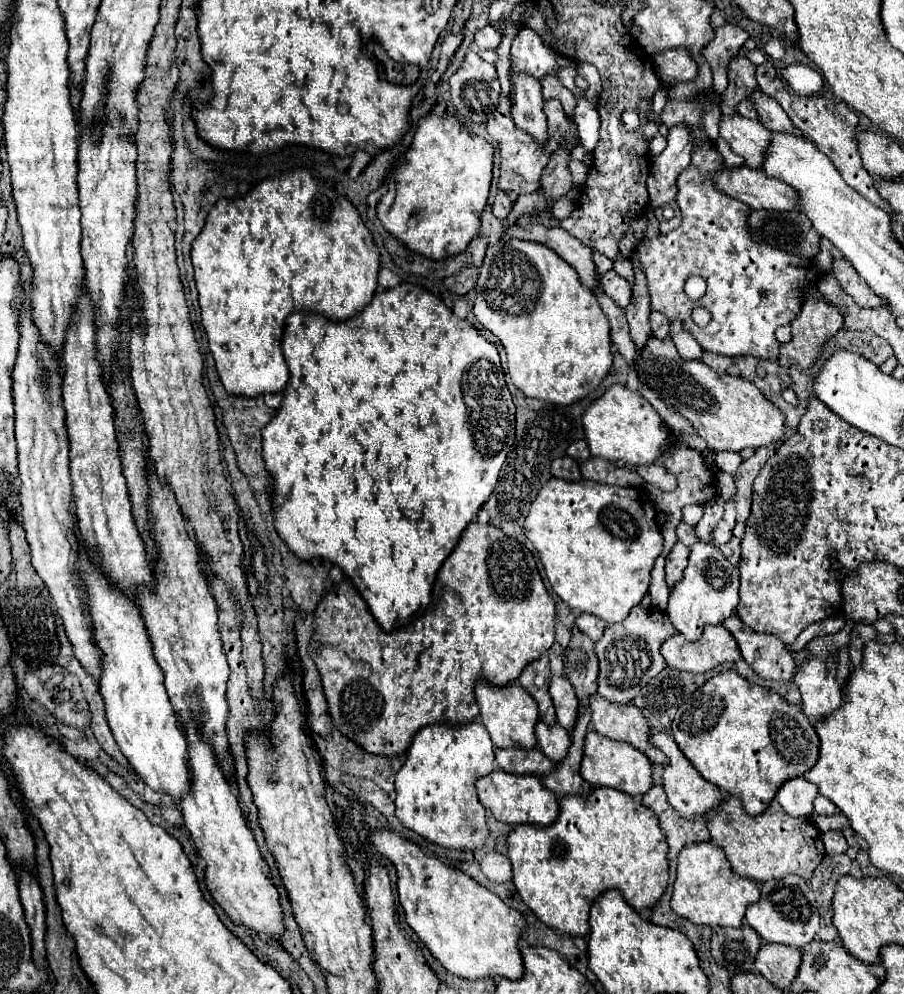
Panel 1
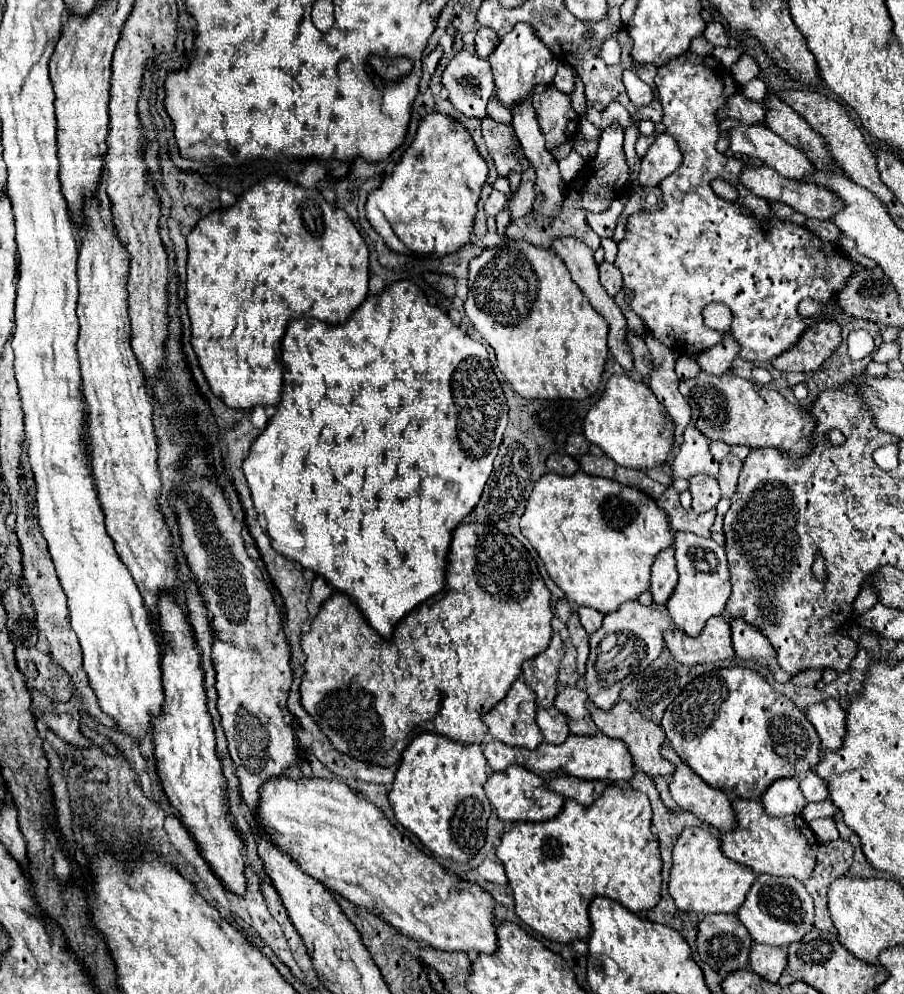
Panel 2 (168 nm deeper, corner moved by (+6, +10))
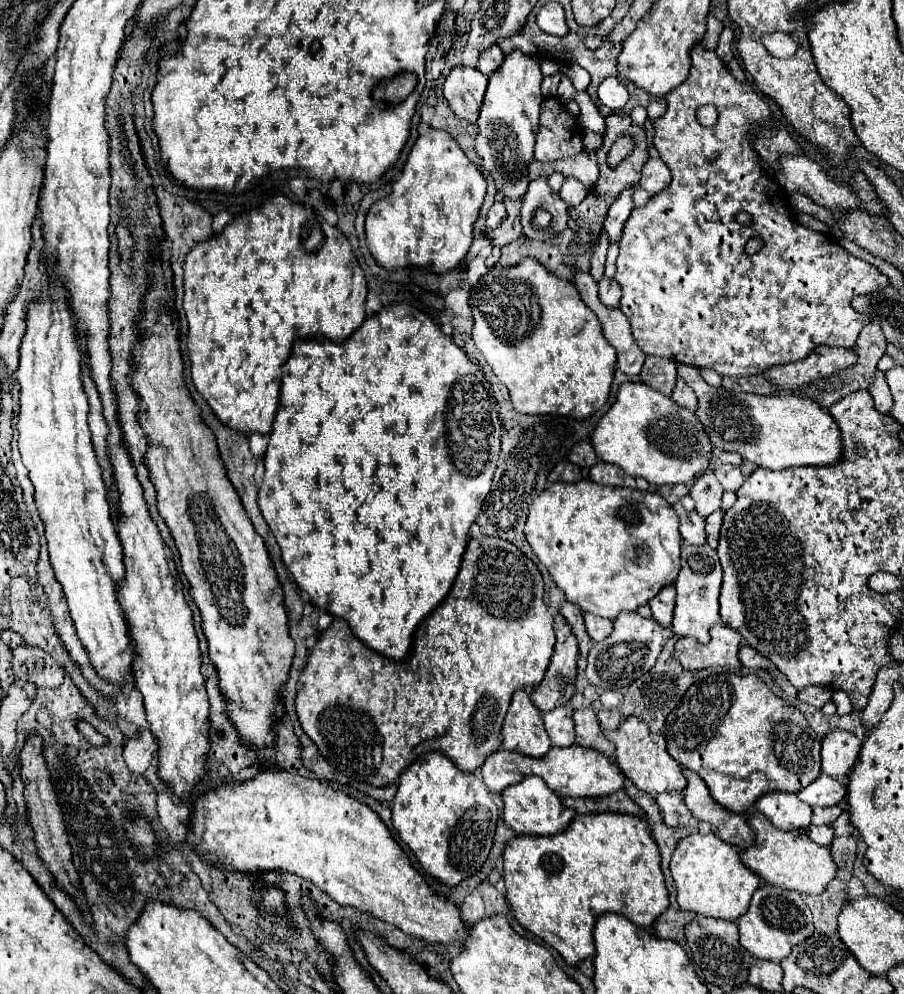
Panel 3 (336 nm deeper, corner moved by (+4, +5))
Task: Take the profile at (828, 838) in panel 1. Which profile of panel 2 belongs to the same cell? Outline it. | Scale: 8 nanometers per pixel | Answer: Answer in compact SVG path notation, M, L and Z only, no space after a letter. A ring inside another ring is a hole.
M814 819L810 823L814 835L818 837L820 843L828 843L828 841L836 841L838 839L838 829L836 829L836 821L834 819Z

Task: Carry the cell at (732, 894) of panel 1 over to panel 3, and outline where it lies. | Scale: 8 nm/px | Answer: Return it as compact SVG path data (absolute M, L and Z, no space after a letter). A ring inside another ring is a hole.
M712 832L704 836L690 834L682 838L672 854L670 872L682 910L732 922L736 922L736 918L748 910L752 894L760 884L760 876L742 864L740 850L726 844Z

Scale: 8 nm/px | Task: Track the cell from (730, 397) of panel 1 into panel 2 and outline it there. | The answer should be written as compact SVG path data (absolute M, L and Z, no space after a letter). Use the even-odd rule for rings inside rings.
M700 371L694 379L680 381L680 393L688 399L694 425L708 439L720 439L728 445L748 445L752 449L778 447L792 455L804 455L808 449L814 417L806 409L800 413L800 409L788 403L778 391L760 387L734 373L716 377Z

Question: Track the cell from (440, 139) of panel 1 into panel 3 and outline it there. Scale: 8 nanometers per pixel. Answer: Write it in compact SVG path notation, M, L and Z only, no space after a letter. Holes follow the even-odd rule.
M430 130L426 136L420 136L404 164L400 180L392 186L392 194L384 200L378 200L368 216L366 216L366 246L376 260L378 266L386 270L400 270L400 268L424 268L434 274L446 274L456 270L468 254L472 244L472 228L478 220L480 206L486 194L486 180L482 172L466 158L460 150L456 140L442 130Z

